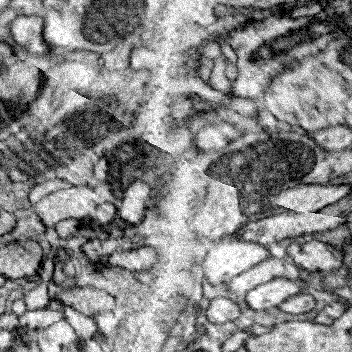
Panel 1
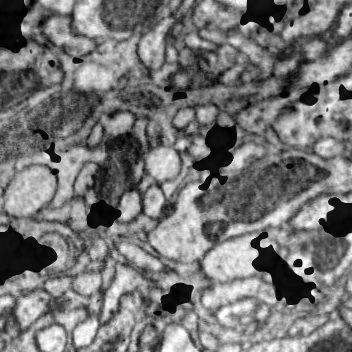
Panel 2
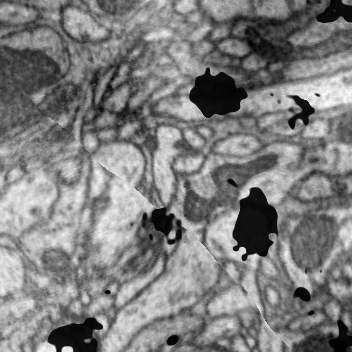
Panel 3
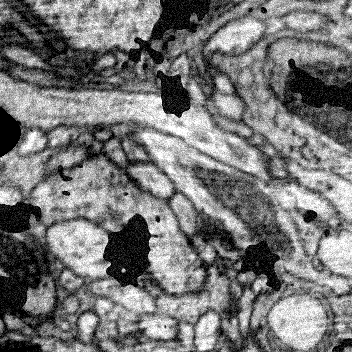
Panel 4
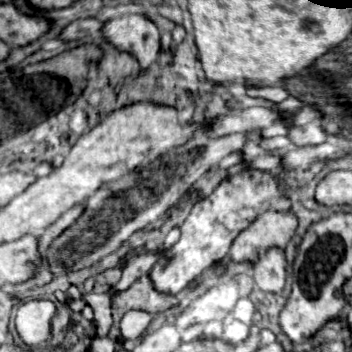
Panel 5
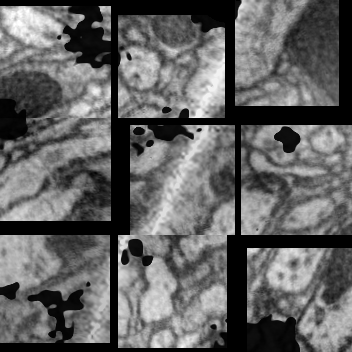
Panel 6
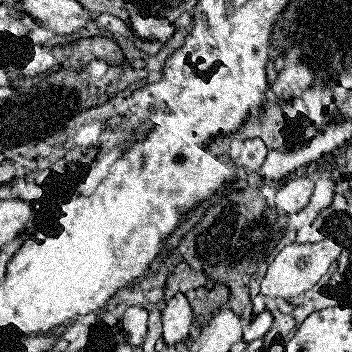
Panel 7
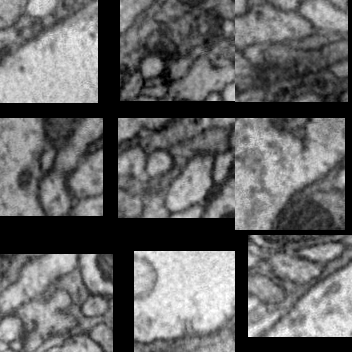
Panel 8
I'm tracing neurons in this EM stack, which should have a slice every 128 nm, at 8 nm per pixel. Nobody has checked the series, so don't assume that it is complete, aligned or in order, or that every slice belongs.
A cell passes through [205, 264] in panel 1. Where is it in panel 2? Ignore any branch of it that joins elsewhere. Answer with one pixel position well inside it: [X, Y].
[246, 256]

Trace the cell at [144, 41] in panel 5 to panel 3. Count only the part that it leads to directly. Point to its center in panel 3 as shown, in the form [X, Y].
[79, 25]

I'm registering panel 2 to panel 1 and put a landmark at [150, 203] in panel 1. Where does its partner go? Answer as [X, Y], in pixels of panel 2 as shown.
[127, 182]

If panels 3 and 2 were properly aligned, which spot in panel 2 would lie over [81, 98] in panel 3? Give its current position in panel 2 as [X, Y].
[88, 114]

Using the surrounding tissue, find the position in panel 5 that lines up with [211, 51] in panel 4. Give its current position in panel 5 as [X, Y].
[139, 42]

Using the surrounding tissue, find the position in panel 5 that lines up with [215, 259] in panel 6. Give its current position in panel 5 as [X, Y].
[216, 263]

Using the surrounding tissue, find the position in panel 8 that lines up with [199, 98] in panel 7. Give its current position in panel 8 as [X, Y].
[340, 329]

